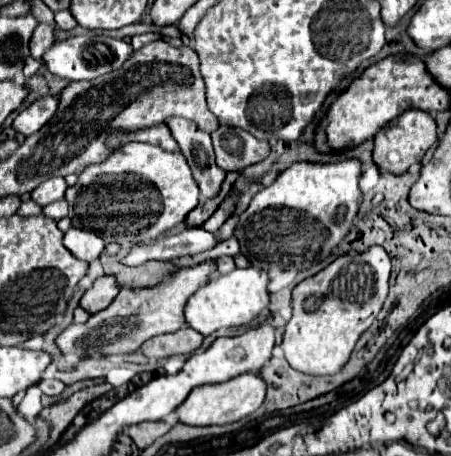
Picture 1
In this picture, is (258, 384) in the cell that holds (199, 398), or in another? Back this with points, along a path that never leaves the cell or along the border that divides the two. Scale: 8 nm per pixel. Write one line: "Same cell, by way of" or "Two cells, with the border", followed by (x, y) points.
Same cell, by way of (228, 393)

